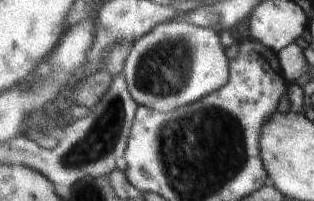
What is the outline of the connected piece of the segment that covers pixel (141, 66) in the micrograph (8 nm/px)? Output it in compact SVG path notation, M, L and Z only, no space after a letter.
M177 19L158 25L131 48L123 76L140 105L176 111L200 102L231 82L231 57L217 30Z

